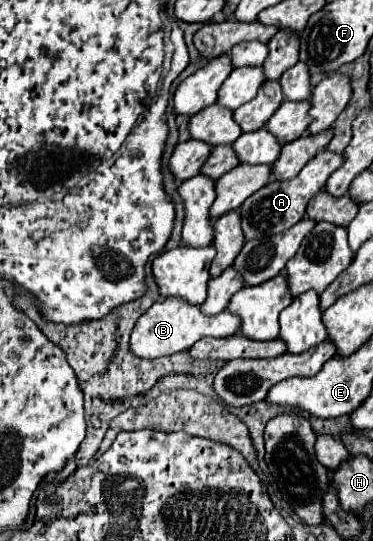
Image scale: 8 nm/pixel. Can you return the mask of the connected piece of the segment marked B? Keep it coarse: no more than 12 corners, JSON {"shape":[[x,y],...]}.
{"shape":[[159,299],[139,317],[131,351],[157,359],[241,327],[231,311],[201,313]]}

